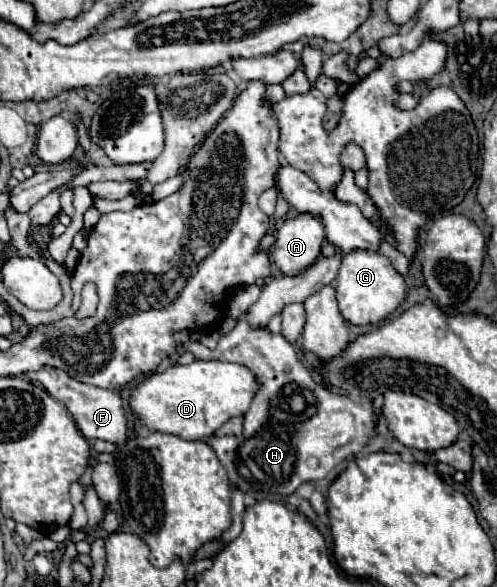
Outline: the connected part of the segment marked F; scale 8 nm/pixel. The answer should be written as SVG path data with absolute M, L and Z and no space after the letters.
M40 368L38 372L26 372L24 375L29 380L34 380L38 384L42 384L46 388L46 392L64 402L68 412L72 414L72 418L76 420L80 432L84 434L86 440L108 440L108 442L114 442L114 444L122 444L126 440L126 410L122 406L122 398L118 392L112 392L112 390L106 390L106 388L96 388L96 386L90 386L90 384L84 384L84 382L78 382L78 380L72 380L72 376L68 376L68 372L60 370L60 368Z

